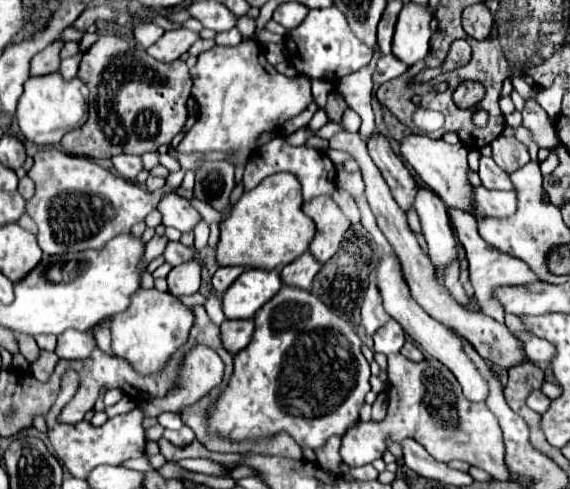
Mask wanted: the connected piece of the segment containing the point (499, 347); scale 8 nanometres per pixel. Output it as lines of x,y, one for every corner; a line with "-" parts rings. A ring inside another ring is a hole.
340,130
338,134
334,134
330,140
330,148
334,150
342,150
342,152
348,152
360,166
360,172
362,172
362,178
364,178
364,184
366,184
366,198
368,198
368,204
376,216
376,222
378,222
378,228
382,230
382,234
386,236
386,240
390,242
390,246
394,248
396,256
400,258
402,262
402,272
404,272
404,278
410,286
410,292
412,296
416,298
416,302
432,316
436,318
438,322
442,322
446,328
450,328
452,332
456,332
460,338
464,338
468,344
472,344
472,348
484,358
484,360
490,360
492,364
498,364
498,366
504,366
504,368
512,368
516,364
522,364
526,362
524,354
522,354
522,346
520,342
512,336
512,332
504,326
504,324
498,324
494,318
482,314
482,312
474,312
474,310
468,310
464,306
460,306
448,292
446,286
438,284
436,276
434,276
434,266
430,262
430,258
422,252
418,240
416,240
416,234
410,230
408,226
408,220
406,220
406,212
396,204
386,180
380,176
380,170
376,168
376,164
372,162
372,158
368,156
368,150
366,150
366,142
360,138
360,134
350,134
346,130

